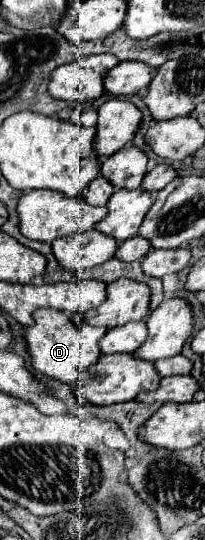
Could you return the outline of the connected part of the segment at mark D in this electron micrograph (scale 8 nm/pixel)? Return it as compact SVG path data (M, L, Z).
M37 309L35 313L35 325L27 327L25 337L29 345L29 353L33 357L33 369L37 373L49 375L53 379L59 379L69 385L77 385L79 379L87 381L93 375L89 373L89 367L97 363L101 357L99 341L109 331L107 327L93 327L85 321L79 325L71 321L71 317L57 309Z

